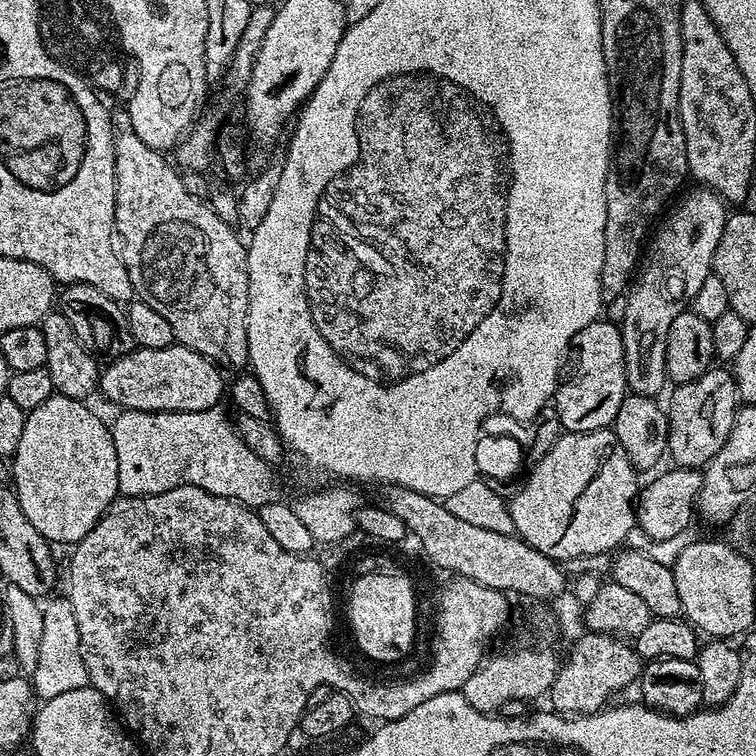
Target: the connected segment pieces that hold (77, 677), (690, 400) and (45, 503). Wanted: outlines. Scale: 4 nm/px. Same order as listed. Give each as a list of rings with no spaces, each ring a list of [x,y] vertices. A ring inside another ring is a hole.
[[[67,598],[56,599],[49,599],[43,605],[42,640],[38,645],[38,664],[30,675],[35,695],[41,701],[58,698],[58,694],[67,694],[69,690],[89,687],[86,662],[82,662],[80,653],[78,618],[74,618],[74,606],[70,606]]]
[[[713,366],[685,384],[671,389],[672,401],[666,404],[668,414],[668,450],[671,463],[678,468],[703,469],[722,450],[738,411],[736,380],[724,366]]]
[[[59,394],[46,398],[46,402],[42,402],[42,406],[38,406],[33,412],[27,413],[26,426],[22,426],[22,438],[18,442],[18,450],[10,457],[10,484],[16,493],[18,502],[22,506],[22,514],[26,514],[30,526],[34,526],[34,530],[38,530],[38,534],[42,534],[56,546],[59,546],[59,544],[74,546],[82,538],[86,538],[86,534],[90,534],[90,530],[94,530],[96,523],[104,517],[105,510],[110,507],[113,500],[117,499],[120,490],[118,486],[118,454],[114,450],[114,438],[112,437],[111,427],[107,423],[103,424],[87,408],[88,406],[83,400],[66,398]]]

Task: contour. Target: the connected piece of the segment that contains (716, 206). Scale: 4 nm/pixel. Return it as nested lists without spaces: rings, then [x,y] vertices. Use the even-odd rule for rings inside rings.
[[[692,186],[682,196],[671,205],[672,213],[670,208],[651,233],[642,263],[623,301],[624,324],[621,323],[619,329],[624,347],[626,382],[628,392],[638,396],[659,397],[666,385],[666,334],[670,334],[670,322],[686,311],[702,282],[712,275],[714,250],[718,250],[722,226],[726,226],[730,215],[719,194],[703,186]]]

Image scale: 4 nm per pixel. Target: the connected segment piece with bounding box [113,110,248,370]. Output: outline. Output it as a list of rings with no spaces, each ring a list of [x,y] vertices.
[[[125,111],[113,115],[113,133],[115,138],[115,178],[116,178],[116,227],[115,235],[119,240],[118,251],[123,259],[126,270],[130,274],[132,291],[135,299],[146,302],[146,306],[154,306],[166,322],[170,322],[170,330],[176,335],[175,343],[183,344],[185,348],[202,354],[207,360],[227,370],[233,364],[234,367],[245,367],[248,364],[248,250],[245,241],[236,237],[237,229],[233,225],[222,222],[218,214],[214,214],[211,204],[207,199],[200,199],[190,194],[183,186],[181,173],[169,162],[164,160],[165,155],[154,151],[133,132],[133,124]]]

